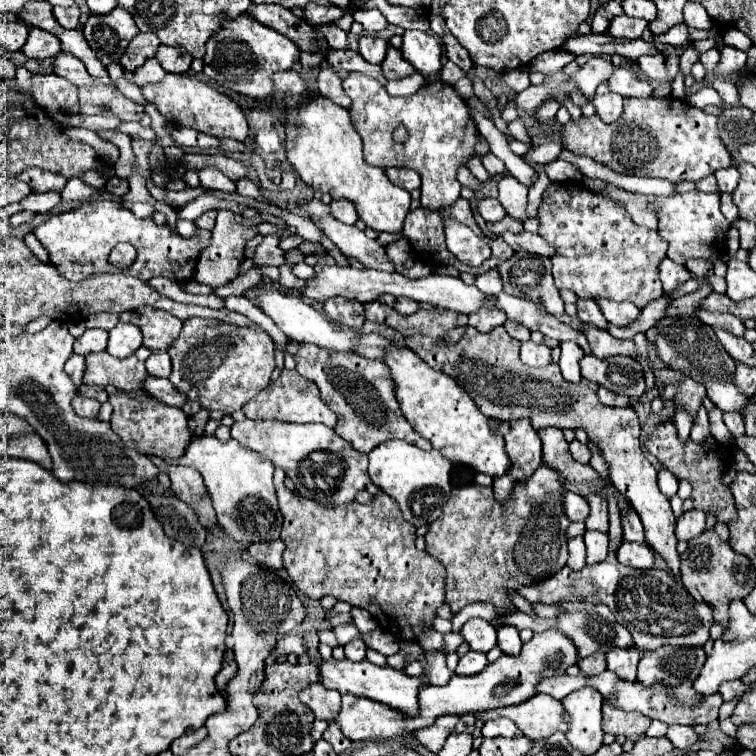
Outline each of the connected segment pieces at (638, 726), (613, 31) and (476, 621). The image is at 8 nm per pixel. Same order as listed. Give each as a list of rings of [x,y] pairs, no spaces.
[[[609,700],[603,702],[603,732],[611,734],[623,734],[627,738],[639,738],[645,736],[651,720],[647,716],[641,716],[637,712],[625,712],[617,708],[615,704],[609,704]]]
[[[625,14],[617,16],[611,20],[609,28],[607,28],[607,36],[613,38],[627,38],[627,40],[637,40],[641,38],[643,30],[647,28],[647,22],[641,18],[629,18]]]
[[[471,618],[463,624],[461,634],[465,636],[465,642],[471,646],[471,650],[489,652],[497,644],[497,630],[493,624],[489,624],[483,618]]]

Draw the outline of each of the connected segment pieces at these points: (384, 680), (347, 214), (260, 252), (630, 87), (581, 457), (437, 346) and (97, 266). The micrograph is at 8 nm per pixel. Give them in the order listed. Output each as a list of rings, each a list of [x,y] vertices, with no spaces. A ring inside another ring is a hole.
[[[347,658],[343,660],[321,660],[319,664],[319,682],[325,688],[333,688],[339,694],[353,694],[353,696],[367,696],[371,700],[383,702],[399,712],[403,712],[405,716],[417,716],[419,708],[417,708],[417,690],[421,686],[421,678],[411,678],[401,670],[395,670],[391,666],[377,666],[371,664],[369,660],[361,660],[361,662],[351,662]]]
[[[333,200],[331,202],[331,214],[337,218],[337,220],[341,220],[343,224],[355,224],[357,222],[357,210],[355,210],[355,206],[353,206],[353,202],[349,202],[349,200]]]
[[[265,236],[263,244],[257,248],[253,260],[259,266],[283,266],[285,264],[285,252],[275,242],[275,236]]]
[[[617,68],[609,78],[609,88],[621,96],[633,98],[649,98],[653,94],[653,86],[647,80],[641,80],[631,68]]]
[[[573,440],[569,446],[571,446],[571,454],[573,454],[573,458],[575,458],[577,462],[589,464],[589,460],[591,460],[591,450],[587,448],[587,444],[581,444],[579,440]]]
[[[367,302],[365,316],[371,322],[399,330],[405,338],[407,348],[411,348],[431,368],[449,374],[473,398],[473,402],[485,416],[497,420],[529,418],[535,430],[549,426],[573,430],[583,428],[587,436],[603,450],[605,462],[609,464],[611,482],[639,514],[645,528],[645,542],[667,562],[673,576],[681,582],[681,560],[675,550],[677,538],[673,534],[677,518],[673,516],[669,498],[657,488],[657,470],[643,456],[639,442],[641,428],[637,414],[631,406],[603,406],[597,400],[595,390],[591,390],[587,384],[565,382],[557,364],[549,364],[545,368],[529,368],[519,360],[521,342],[511,338],[503,326],[495,328],[493,332],[477,332],[469,326],[466,314],[455,312],[454,315],[451,310],[439,310],[439,314],[437,310],[419,310],[415,312],[415,316],[401,316],[393,308],[381,306],[379,302]],[[461,326],[467,328],[467,334],[455,346],[443,344],[445,332]]]
[[[93,200],[93,202],[83,202],[79,208],[65,212],[65,214],[55,214],[41,226],[33,230],[37,240],[43,244],[43,248],[49,254],[49,260],[53,266],[71,282],[81,282],[89,276],[95,274],[113,274],[119,272],[115,266],[107,262],[109,252],[119,244],[119,242],[129,242],[137,248],[137,260],[133,266],[125,268],[127,274],[137,276],[139,280],[149,280],[153,276],[165,276],[177,282],[191,280],[197,260],[201,252],[211,244],[211,232],[209,230],[199,230],[191,238],[183,238],[177,232],[169,228],[169,224],[155,224],[153,218],[139,220],[133,216],[131,210],[121,206],[115,200]]]

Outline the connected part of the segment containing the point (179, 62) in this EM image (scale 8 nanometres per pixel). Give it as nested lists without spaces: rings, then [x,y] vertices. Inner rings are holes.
[[[159,46],[155,52],[155,58],[161,64],[161,68],[171,74],[185,74],[193,60],[185,52],[185,48],[169,48],[169,46]]]

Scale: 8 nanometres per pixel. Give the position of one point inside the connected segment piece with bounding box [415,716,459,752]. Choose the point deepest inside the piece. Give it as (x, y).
(433, 738)

